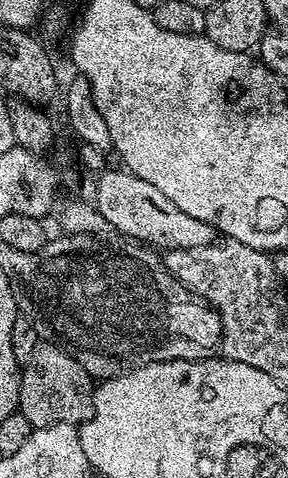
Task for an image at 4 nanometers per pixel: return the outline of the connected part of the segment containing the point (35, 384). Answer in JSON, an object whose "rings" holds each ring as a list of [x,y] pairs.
{"rings":[[[40,342],[28,356],[28,365],[20,373],[20,402],[18,410],[32,423],[33,429],[51,424],[77,426],[92,416],[94,381],[70,353],[58,344]]]}

